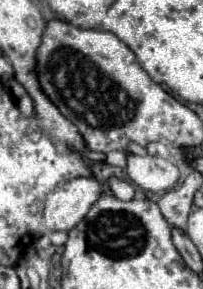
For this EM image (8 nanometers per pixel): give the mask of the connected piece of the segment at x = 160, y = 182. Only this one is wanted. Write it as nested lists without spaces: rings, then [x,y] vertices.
[[[127,154],[127,176],[143,190],[165,192],[179,180],[179,170],[171,160],[159,156]]]

